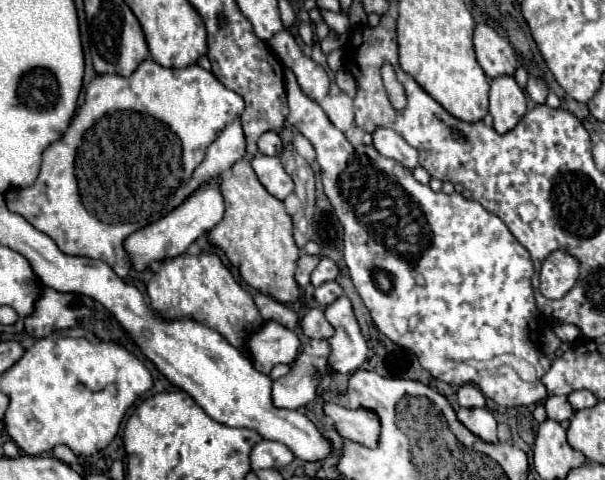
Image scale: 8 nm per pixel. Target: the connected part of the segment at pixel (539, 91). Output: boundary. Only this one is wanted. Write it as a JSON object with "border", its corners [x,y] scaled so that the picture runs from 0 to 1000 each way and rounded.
{"border":[[[876,158],[876,163],[873,163],[873,196],[876,196],[876,204],[879,204],[883,213],[899,217],[899,213],[902,213],[902,196],[906,196],[902,171]]]}

